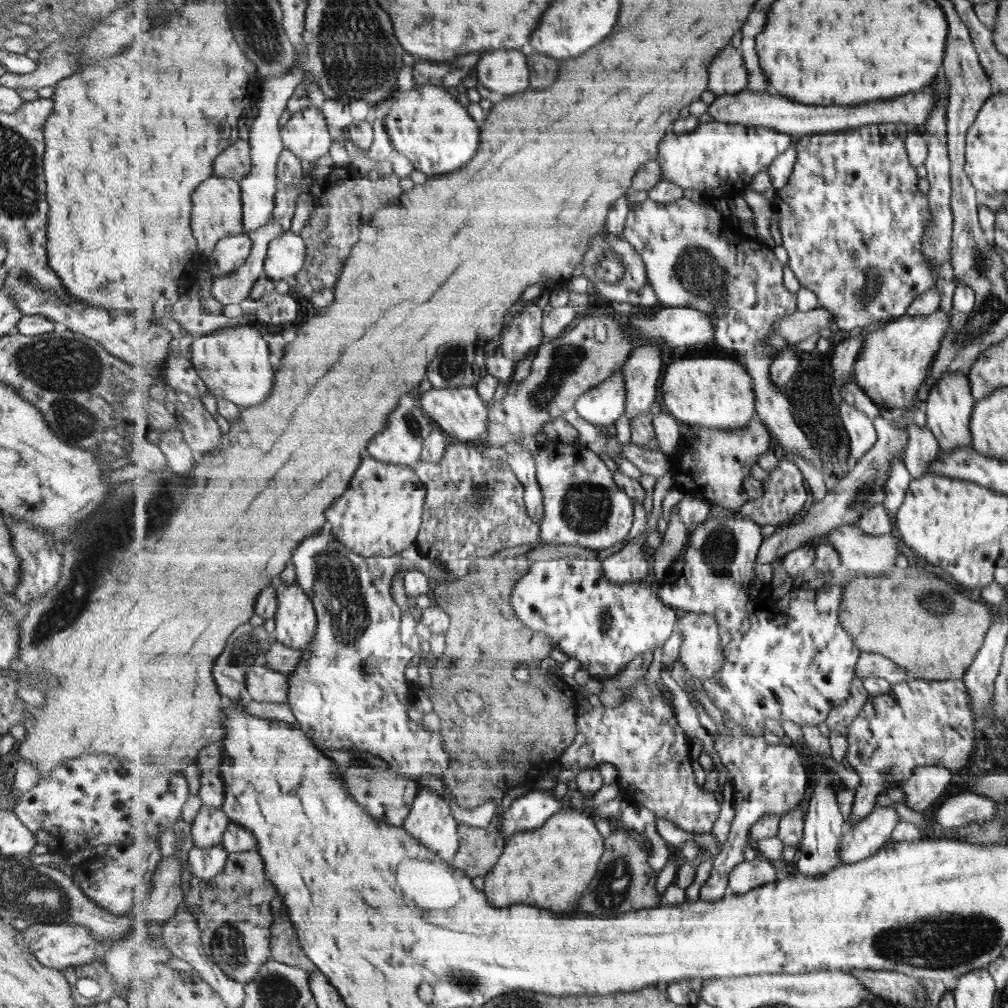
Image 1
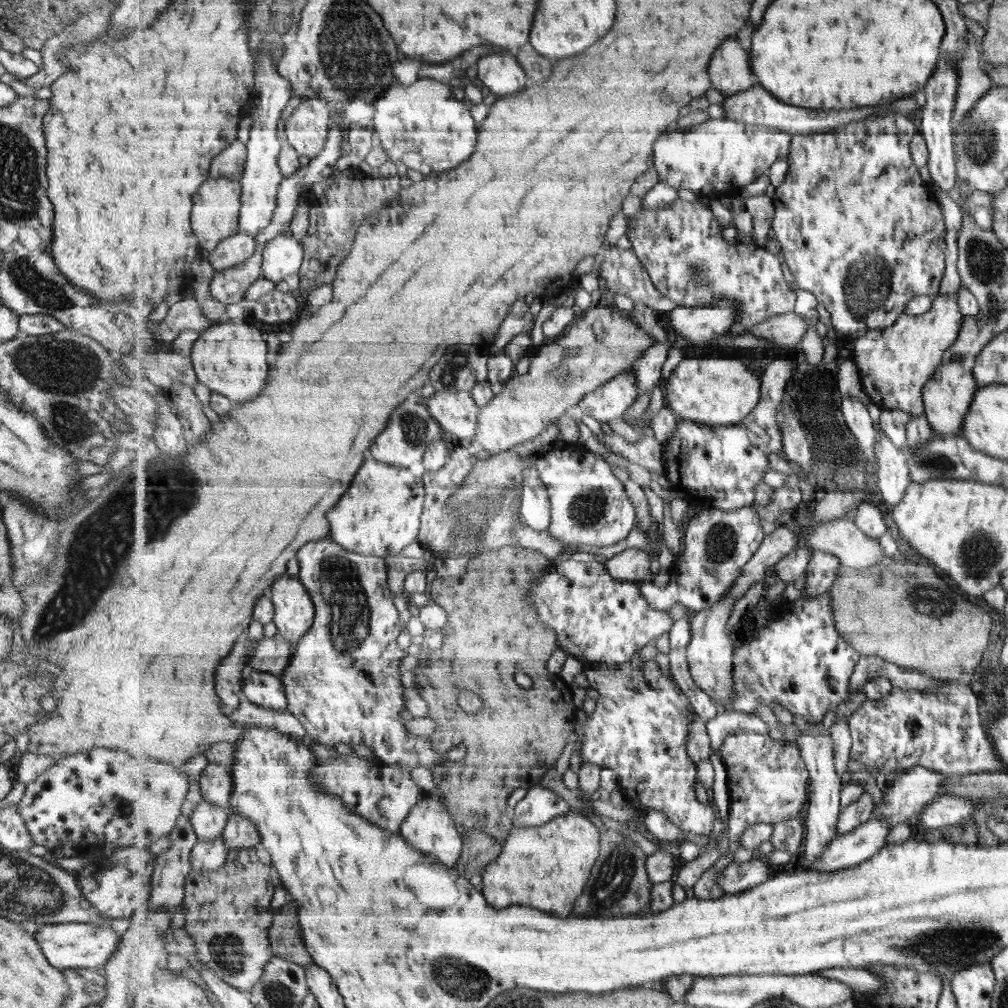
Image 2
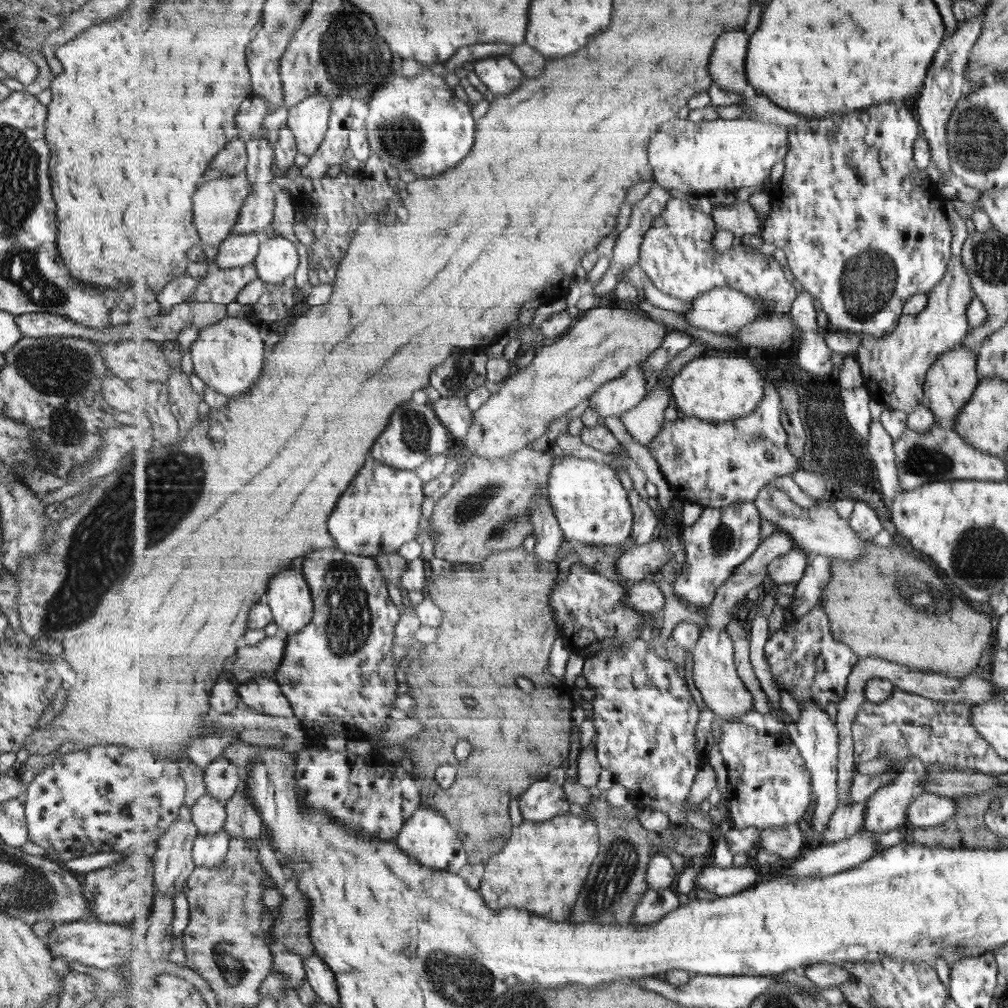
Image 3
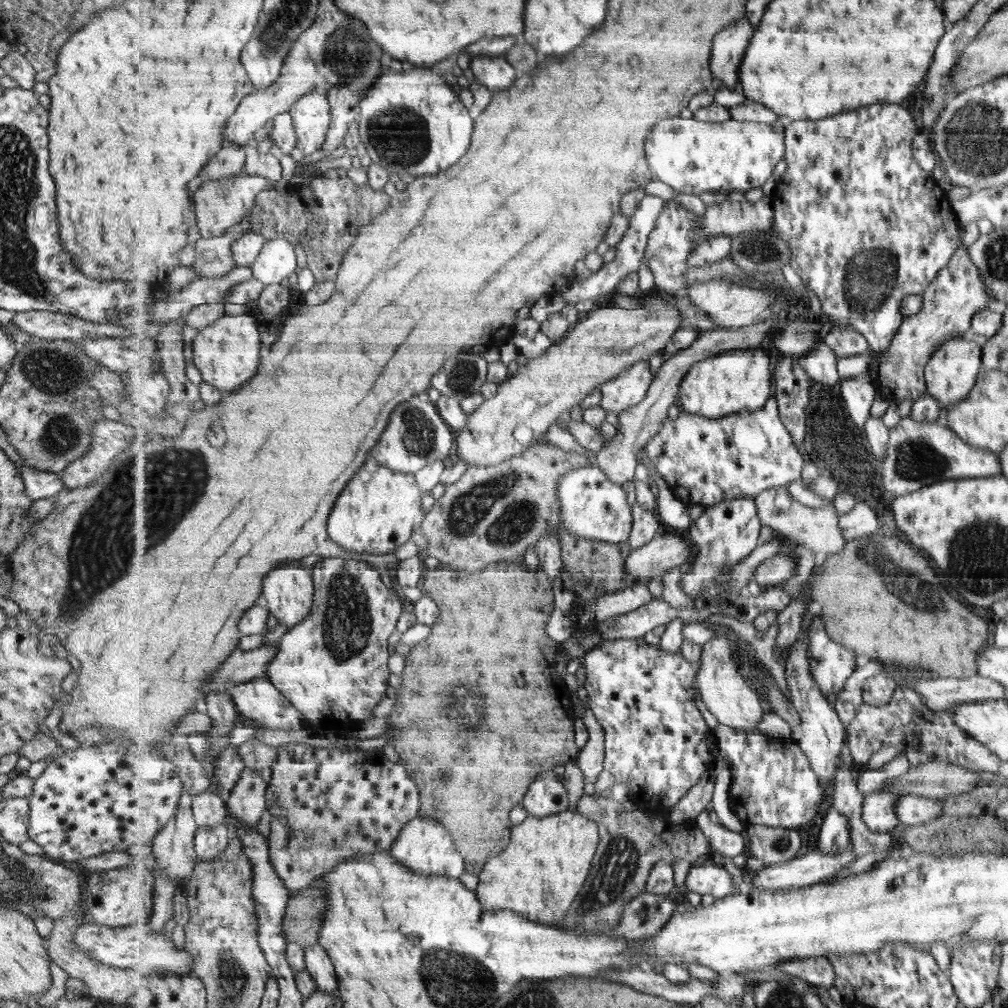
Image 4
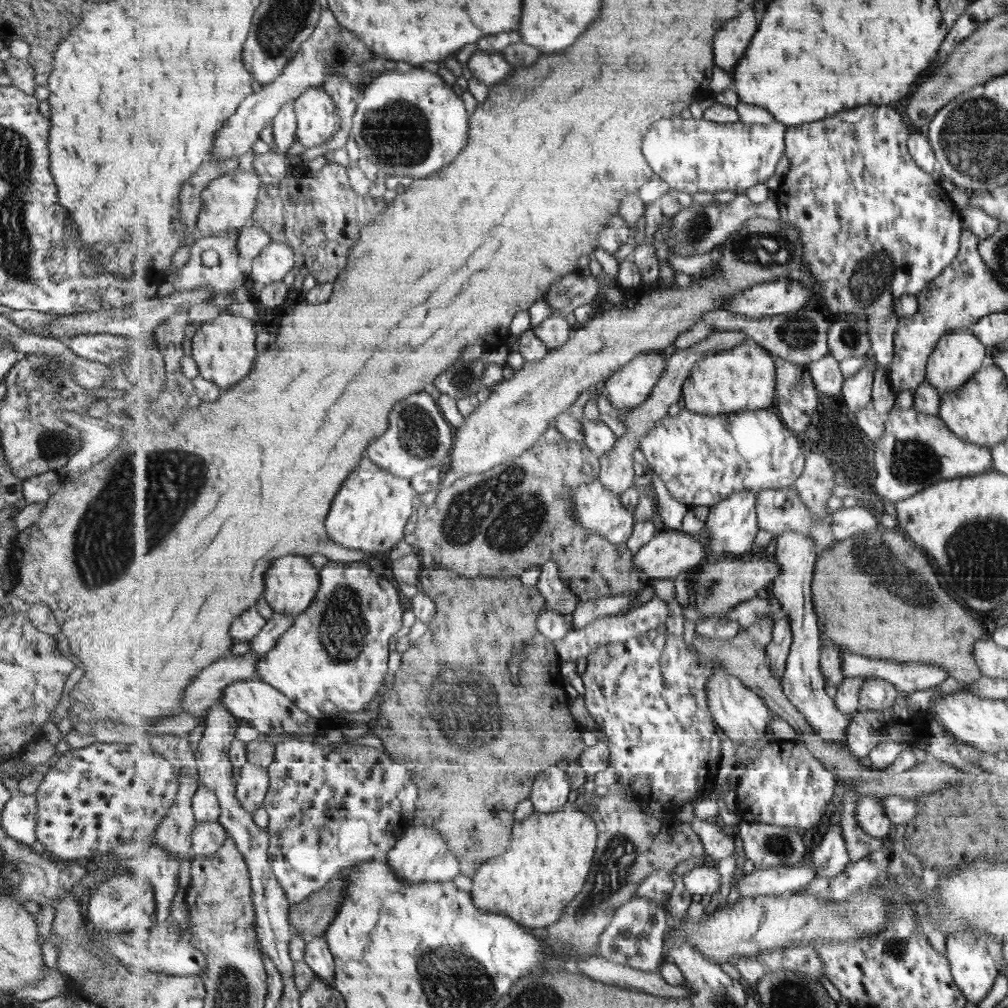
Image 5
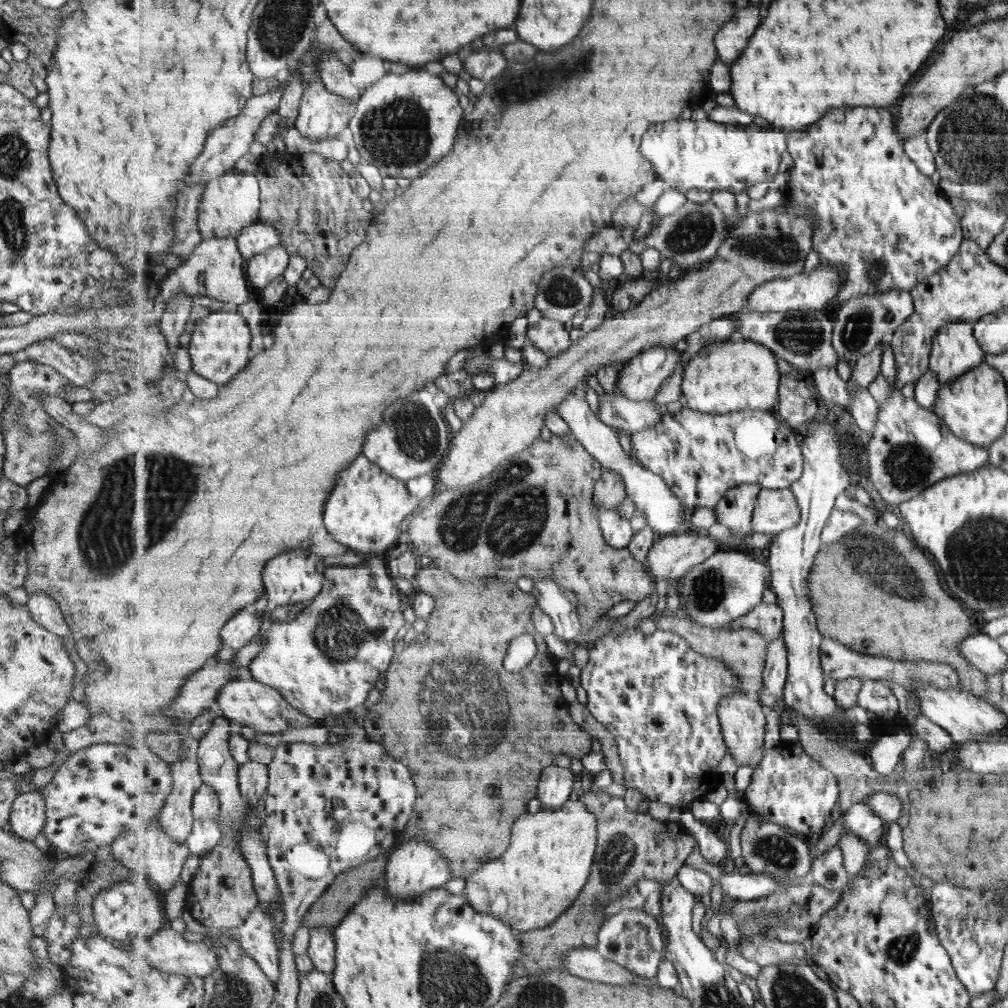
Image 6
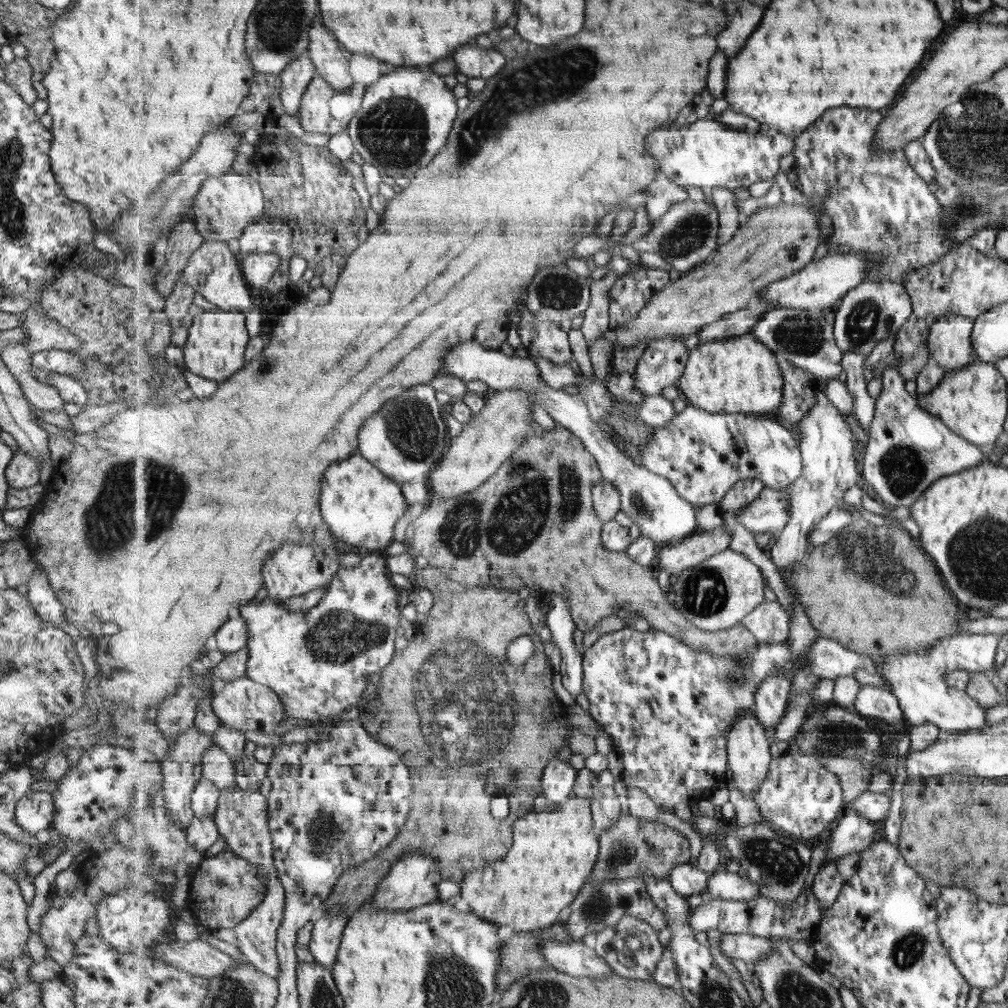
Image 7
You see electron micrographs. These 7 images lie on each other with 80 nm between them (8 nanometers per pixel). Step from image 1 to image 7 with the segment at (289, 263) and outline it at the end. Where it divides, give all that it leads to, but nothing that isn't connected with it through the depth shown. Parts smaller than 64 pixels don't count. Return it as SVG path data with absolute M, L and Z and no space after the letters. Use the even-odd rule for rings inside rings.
M255 253L243 256L242 270L246 281L257 288L268 286L282 266L282 256L277 253Z

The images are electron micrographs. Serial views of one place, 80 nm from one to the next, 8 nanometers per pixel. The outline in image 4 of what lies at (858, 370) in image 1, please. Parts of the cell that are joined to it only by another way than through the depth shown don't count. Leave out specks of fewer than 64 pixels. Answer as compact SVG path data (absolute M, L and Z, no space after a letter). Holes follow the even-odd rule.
M975 222L962 228L962 246L955 252L950 263L939 273L927 290L922 294L924 305L919 314L904 316L901 327L891 348L881 352L873 351L873 362L869 370L877 393L883 392L885 399L893 403L915 403L927 393L926 367L937 350L949 340L960 338L967 330L972 329L975 316L985 307L995 308L994 300L982 283L978 265L971 260L970 246L981 236Z

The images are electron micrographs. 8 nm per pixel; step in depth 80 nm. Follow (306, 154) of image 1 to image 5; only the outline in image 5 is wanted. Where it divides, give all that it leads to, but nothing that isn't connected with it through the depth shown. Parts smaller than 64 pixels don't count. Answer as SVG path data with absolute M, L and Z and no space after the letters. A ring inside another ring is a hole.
M325 87L308 88L294 105L298 121L297 139L305 148L325 144L337 130L344 129L337 105Z

